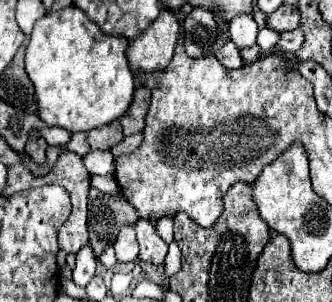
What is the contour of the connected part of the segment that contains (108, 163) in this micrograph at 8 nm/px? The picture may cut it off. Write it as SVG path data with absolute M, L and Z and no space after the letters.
M90 151L84 155L84 167L90 175L104 175L114 171L114 157L110 151Z

